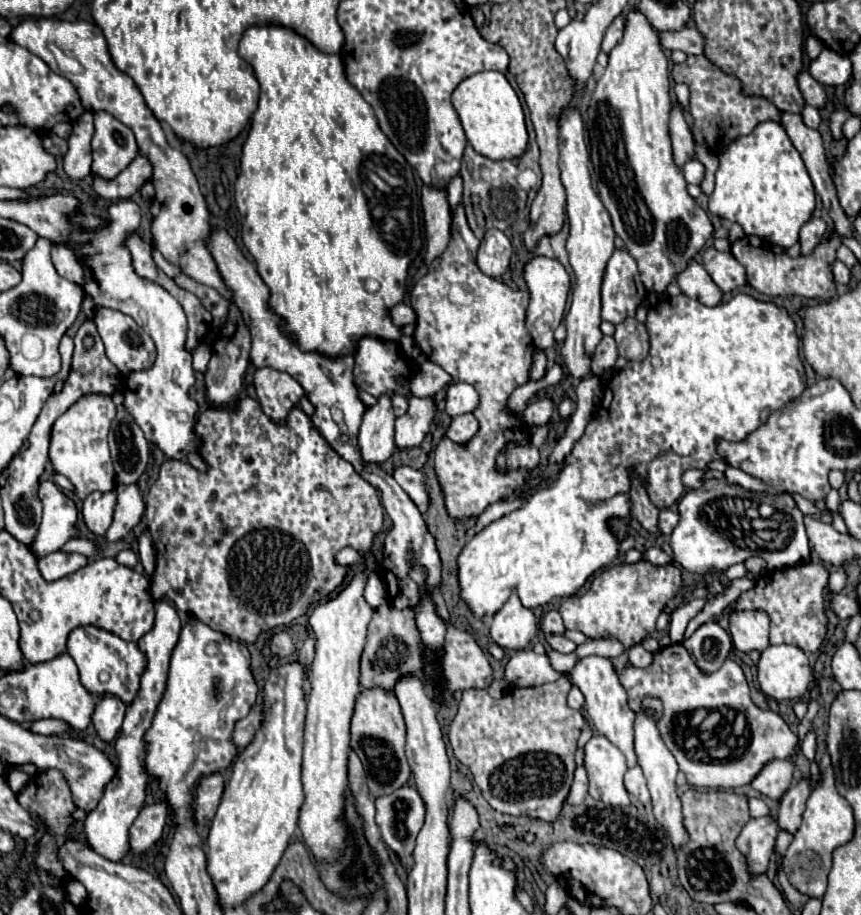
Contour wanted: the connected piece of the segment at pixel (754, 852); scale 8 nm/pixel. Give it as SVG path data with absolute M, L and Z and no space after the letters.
M771 817L751 819L737 837L737 849L747 857L751 873L765 873L777 839L777 823Z

